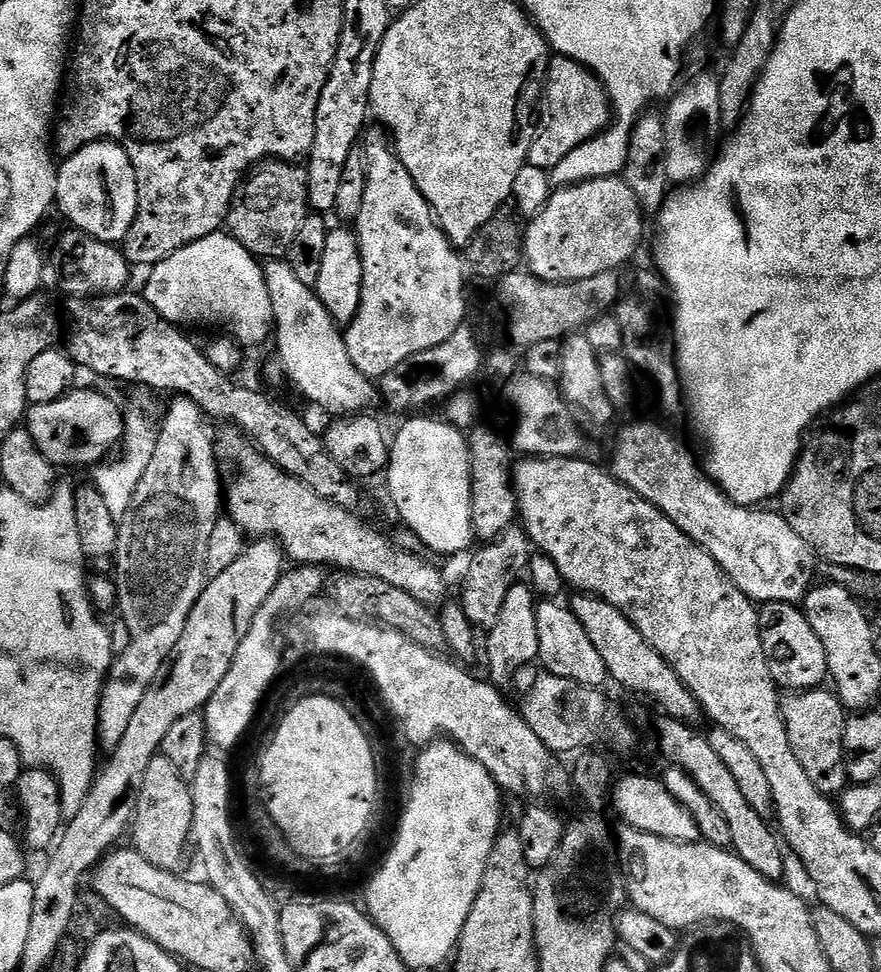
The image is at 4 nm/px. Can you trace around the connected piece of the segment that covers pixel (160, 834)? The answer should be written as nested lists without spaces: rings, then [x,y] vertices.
[[[157,754],[150,766],[146,766],[146,778],[142,778],[142,790],[136,799],[136,813],[130,825],[131,847],[159,868],[180,874],[184,863],[190,860],[191,834],[192,789],[189,781],[178,774],[170,758]]]

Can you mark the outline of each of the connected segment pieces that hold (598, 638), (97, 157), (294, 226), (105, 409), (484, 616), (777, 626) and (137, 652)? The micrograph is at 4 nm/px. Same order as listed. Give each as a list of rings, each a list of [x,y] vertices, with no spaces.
[[[576,594],[570,601],[572,612],[582,622],[582,630],[590,634],[590,642],[594,642],[594,650],[602,654],[602,662],[606,662],[606,670],[613,681],[617,680],[624,688],[632,692],[641,692],[649,696],[656,704],[664,707],[663,711],[677,720],[695,721],[696,711],[701,711],[701,705],[696,695],[690,691],[687,684],[680,680],[679,674],[668,664],[654,646],[650,646],[642,638],[642,634],[614,606],[610,606],[599,596],[591,594]]]
[[[88,142],[63,163],[56,178],[56,204],[72,223],[69,225],[102,242],[119,245],[128,236],[138,206],[136,175],[124,149],[111,142]]]
[[[261,160],[252,165],[232,195],[226,221],[227,231],[257,258],[284,258],[302,222],[310,215],[308,207],[308,170],[287,160]]]
[[[73,390],[54,402],[31,405],[26,413],[26,427],[38,450],[42,450],[50,463],[57,466],[99,465],[113,455],[111,452],[115,448],[117,451],[124,439],[124,414],[121,405],[116,405],[110,397],[100,392]]]
[[[513,526],[505,530],[497,540],[487,541],[478,548],[471,553],[472,561],[464,572],[464,592],[468,595],[466,607],[472,627],[487,630],[498,622],[498,613],[506,603],[510,586],[521,583],[522,577],[527,573],[528,563],[534,555],[534,545],[523,527]]]
[[[768,602],[763,605],[760,612],[761,625],[767,626],[761,631],[762,646],[768,655],[768,665],[772,668],[772,674],[781,685],[785,684],[788,690],[811,690],[819,688],[829,679],[828,658],[826,656],[826,646],[822,646],[822,638],[814,634],[810,622],[804,617],[803,611],[795,603],[777,604]]]
[[[176,398],[172,405],[168,408],[164,420],[159,425],[156,433],[156,445],[154,446],[154,454],[149,456],[145,465],[144,473],[140,476],[138,486],[134,490],[134,494],[127,501],[128,509],[125,510],[124,516],[119,517],[120,533],[118,534],[118,546],[114,563],[116,563],[116,573],[114,579],[116,581],[116,590],[118,593],[118,616],[126,622],[126,626],[130,626],[130,647],[125,652],[115,657],[111,668],[108,670],[108,677],[104,679],[104,689],[100,692],[100,726],[98,729],[98,740],[101,745],[106,746],[105,749],[111,750],[118,746],[118,742],[122,742],[122,734],[126,734],[126,729],[130,727],[130,718],[134,718],[134,710],[138,710],[138,702],[142,702],[142,697],[146,695],[146,690],[150,690],[150,686],[154,682],[154,678],[158,674],[158,670],[162,670],[162,666],[166,662],[166,658],[170,654],[170,650],[174,650],[178,638],[182,638],[182,629],[186,627],[186,618],[190,618],[190,610],[194,610],[194,602],[198,602],[198,598],[202,594],[206,577],[206,542],[210,542],[210,533],[214,531],[214,522],[222,519],[222,484],[220,488],[220,472],[216,469],[216,448],[212,445],[212,427],[213,421],[207,414],[198,407],[192,400],[187,398]]]

